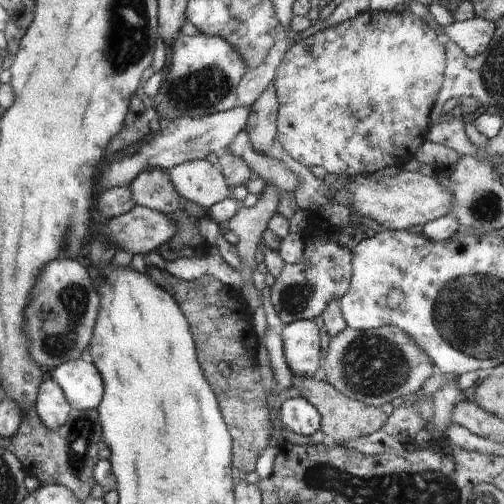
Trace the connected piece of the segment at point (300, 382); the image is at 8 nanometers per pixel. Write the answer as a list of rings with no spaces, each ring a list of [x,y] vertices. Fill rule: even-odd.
[[[293,374],[293,386],[298,387],[304,397],[321,416],[321,430],[328,441],[336,445],[347,444],[351,440],[372,434],[383,428],[387,415],[380,407],[373,407],[363,402],[348,398],[338,392],[326,381],[316,381],[312,377],[299,377]]]

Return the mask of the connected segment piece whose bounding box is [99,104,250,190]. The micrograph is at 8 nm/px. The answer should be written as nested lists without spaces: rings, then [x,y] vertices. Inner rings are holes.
[[[236,104],[232,107],[232,110],[225,110],[220,112],[215,112],[214,114],[209,114],[200,118],[196,117],[190,117],[188,115],[184,117],[180,117],[177,119],[159,119],[160,123],[160,131],[154,136],[150,136],[148,141],[144,141],[141,148],[135,152],[132,155],[122,155],[119,157],[119,159],[116,159],[104,172],[101,176],[101,179],[99,180],[99,184],[103,186],[104,190],[111,189],[112,187],[128,187],[129,184],[144,170],[144,169],[160,169],[160,170],[170,170],[173,166],[185,163],[186,161],[195,161],[195,160],[202,160],[205,159],[208,154],[212,154],[214,152],[215,154],[219,155],[224,150],[228,150],[230,143],[234,140],[234,138],[237,137],[237,134],[245,128],[246,126],[246,120],[248,120],[250,114],[250,108],[242,108],[242,106]]]

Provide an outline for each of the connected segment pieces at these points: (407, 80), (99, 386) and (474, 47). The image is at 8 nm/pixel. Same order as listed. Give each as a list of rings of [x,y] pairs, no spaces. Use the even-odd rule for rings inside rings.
[[[368,9],[357,14],[354,18],[341,22],[336,26],[326,26],[311,36],[296,42],[288,49],[284,58],[279,62],[273,78],[275,93],[279,102],[277,114],[277,140],[281,142],[283,149],[298,162],[309,169],[322,167],[327,173],[336,176],[369,176],[386,166],[396,166],[404,170],[406,163],[415,158],[416,150],[427,140],[427,134],[431,127],[431,110],[435,106],[442,83],[445,77],[445,47],[438,41],[438,34],[432,29],[424,18],[412,15],[399,15],[396,11],[384,12]]]
[[[72,359],[49,371],[72,409],[94,409],[104,400],[105,383],[93,362]]]
[[[475,16],[465,21],[452,21],[444,26],[443,33],[469,57],[473,57],[489,48],[495,30],[495,23]]]

